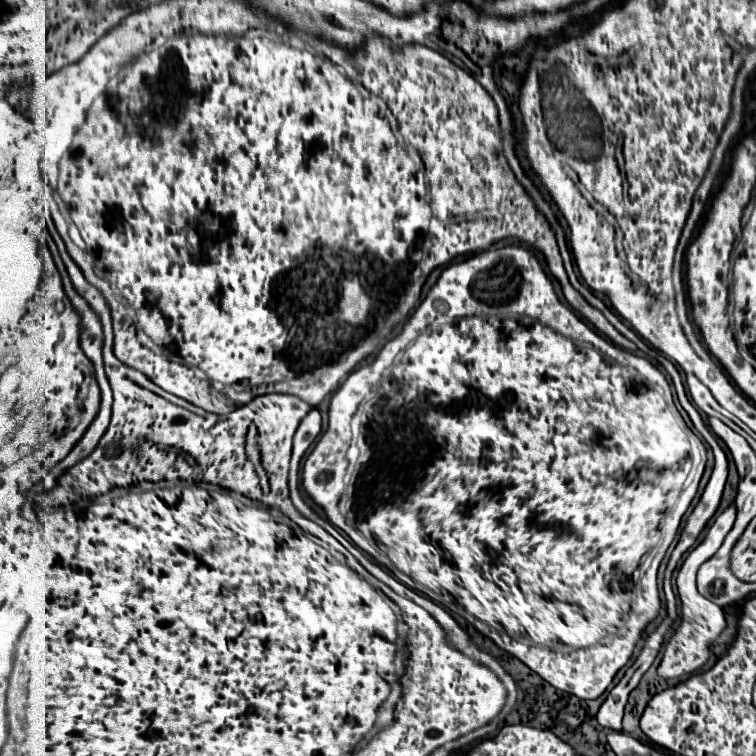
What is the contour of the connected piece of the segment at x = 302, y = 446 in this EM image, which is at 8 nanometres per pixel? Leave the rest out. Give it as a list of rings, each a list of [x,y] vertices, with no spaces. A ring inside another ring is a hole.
[[[313,408],[299,424],[295,436],[293,436],[293,456],[291,456],[291,468],[289,468],[289,492],[291,492],[291,502],[293,506],[309,520],[317,522],[319,516],[313,514],[313,510],[303,502],[300,492],[299,469],[300,462],[307,448],[315,442],[315,438],[321,432],[321,414],[317,408]]]

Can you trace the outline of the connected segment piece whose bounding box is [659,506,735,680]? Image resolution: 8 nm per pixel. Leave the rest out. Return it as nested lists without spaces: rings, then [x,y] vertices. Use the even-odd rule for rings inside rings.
[[[729,506],[727,510],[723,510],[713,526],[707,530],[707,536],[705,540],[689,552],[689,556],[685,558],[681,570],[679,570],[679,576],[677,576],[676,584],[678,588],[679,596],[681,596],[681,626],[675,630],[675,634],[671,636],[671,640],[667,642],[667,648],[665,648],[665,654],[663,654],[663,660],[659,664],[659,676],[661,678],[669,678],[669,680],[679,680],[679,678],[687,678],[689,674],[693,674],[695,670],[699,670],[707,658],[709,658],[709,644],[717,640],[717,636],[723,632],[725,628],[725,616],[723,616],[723,610],[713,604],[711,600],[707,600],[705,596],[701,596],[697,592],[697,584],[695,584],[695,576],[697,576],[697,570],[699,566],[709,560],[717,548],[721,548],[725,536],[729,534],[729,530],[733,528],[733,520],[735,520],[735,508]]]

